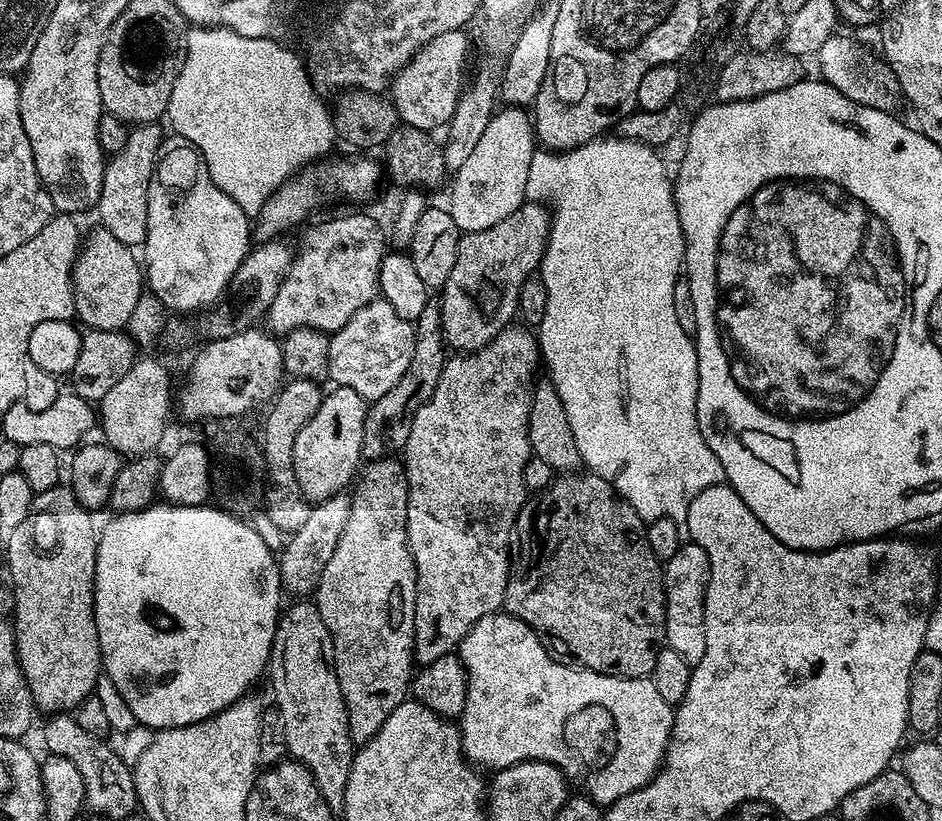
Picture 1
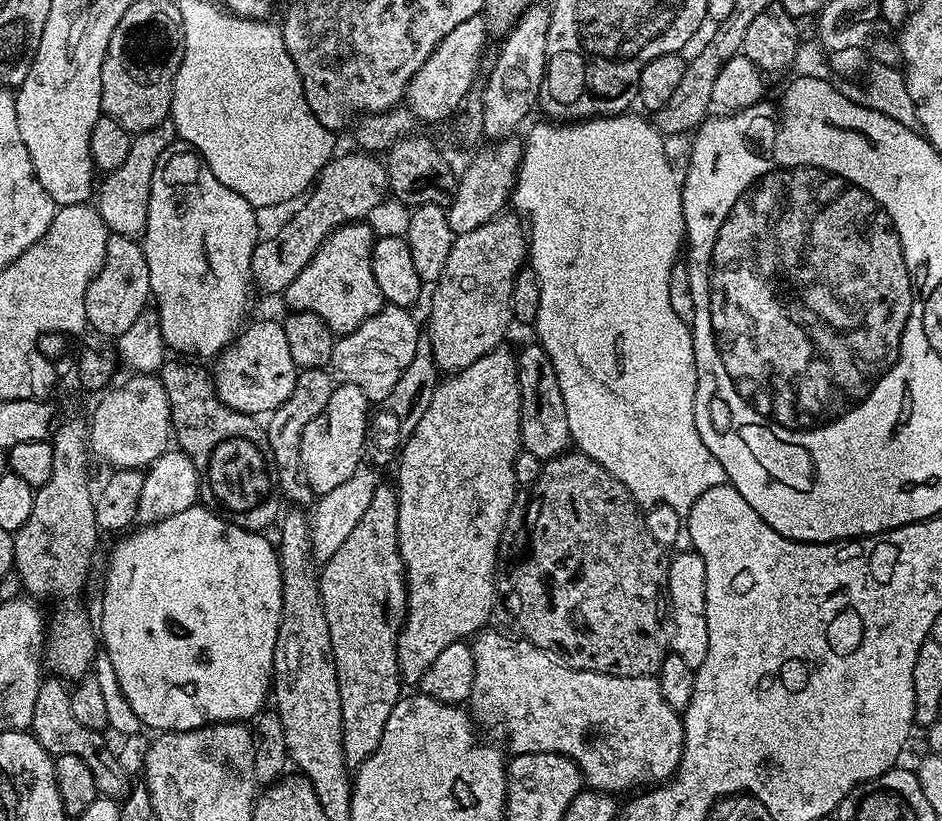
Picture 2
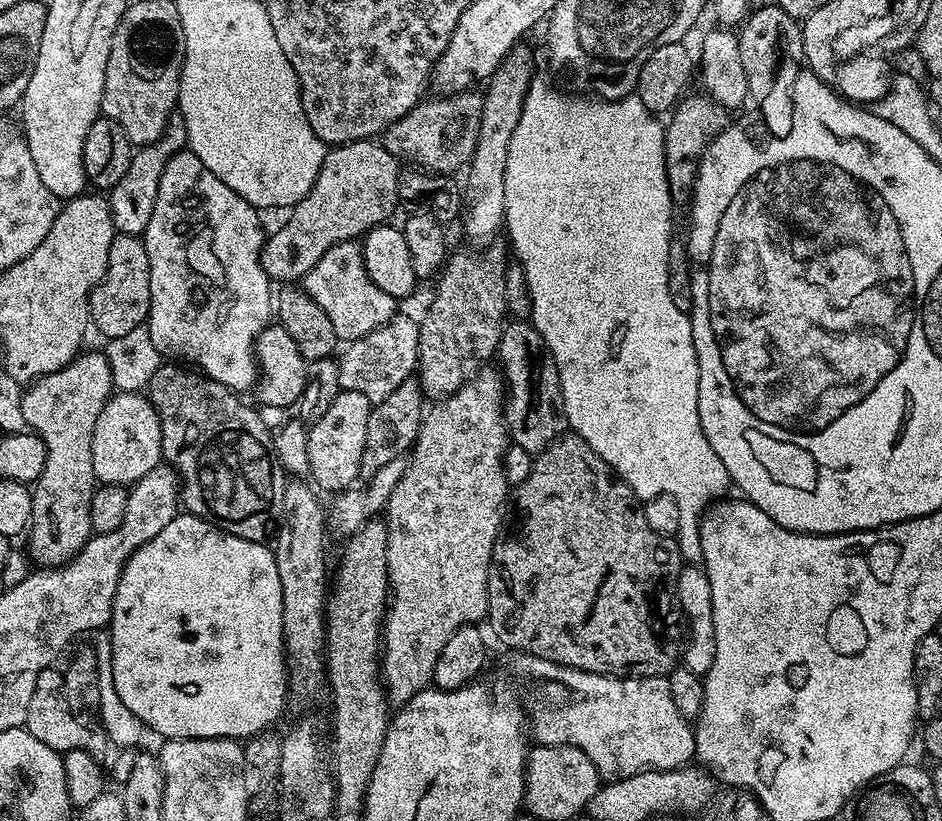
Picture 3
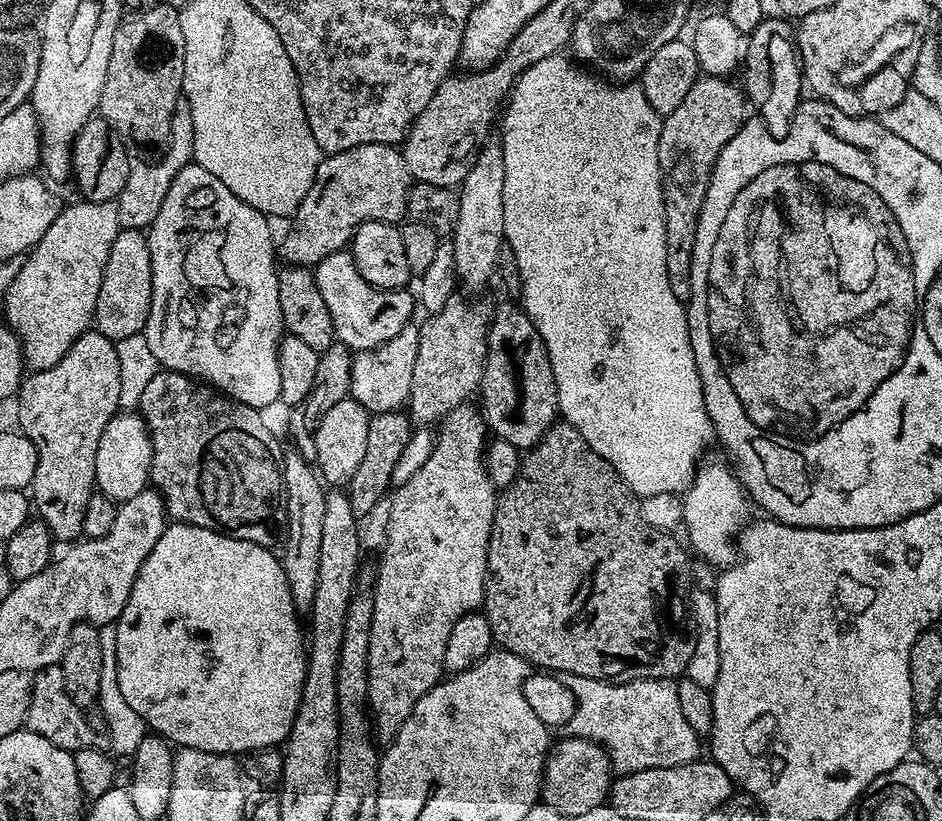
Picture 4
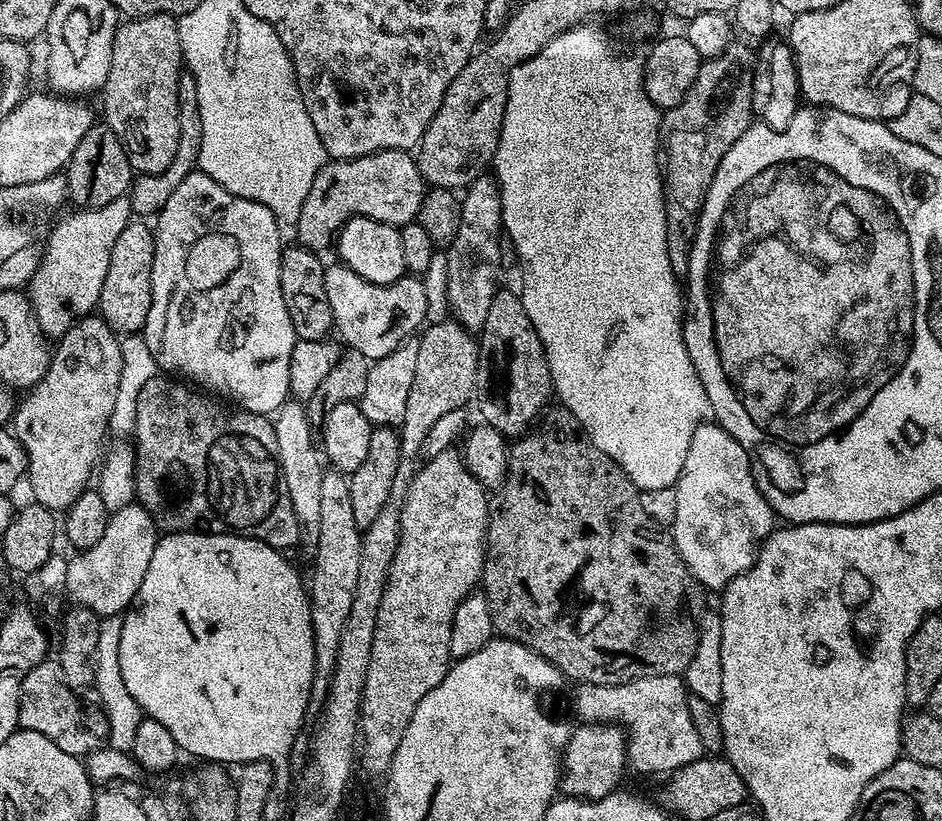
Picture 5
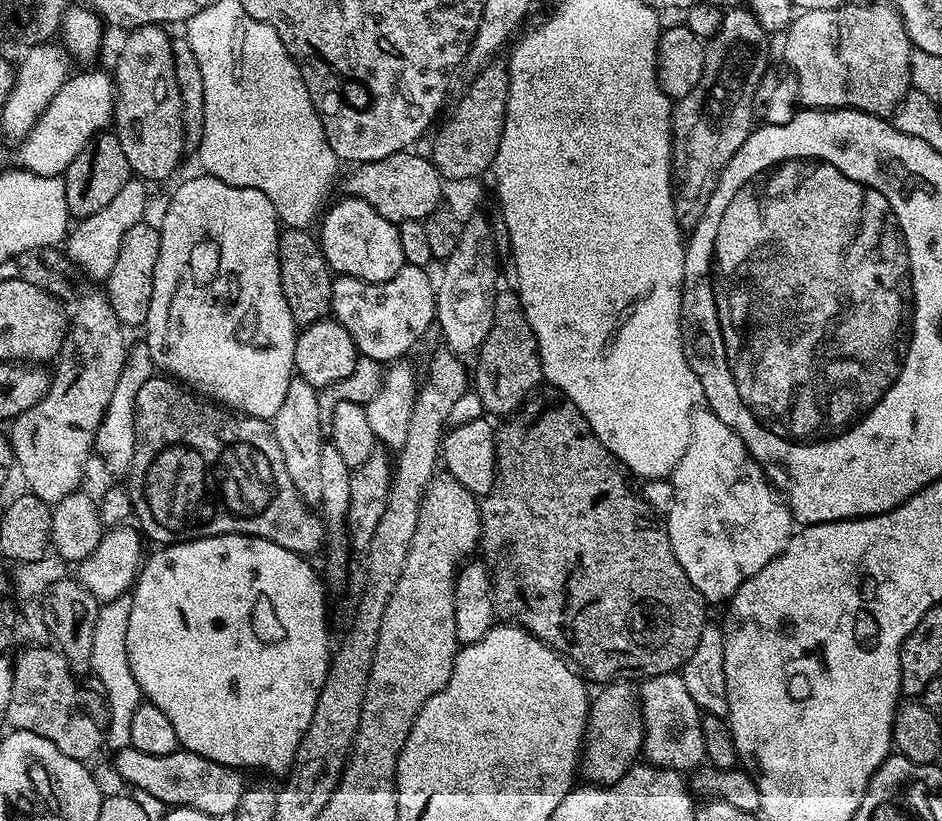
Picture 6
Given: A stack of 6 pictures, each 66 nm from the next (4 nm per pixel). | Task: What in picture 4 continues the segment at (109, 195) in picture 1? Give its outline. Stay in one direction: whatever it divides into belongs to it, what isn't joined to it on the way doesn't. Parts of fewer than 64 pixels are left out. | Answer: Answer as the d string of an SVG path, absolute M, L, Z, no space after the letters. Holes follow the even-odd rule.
M181 98L176 103L176 109L173 112L173 121L170 122L166 147L160 153L165 152L157 160L150 161L149 164L133 163L130 178L126 178L126 186L122 186L116 200L121 229L139 228L147 230L151 228L154 218L158 218L158 210L162 210L162 201L166 199L166 190L170 190L170 182L174 182L178 170L182 170L187 164L193 163L193 150L194 118L190 118L188 101Z

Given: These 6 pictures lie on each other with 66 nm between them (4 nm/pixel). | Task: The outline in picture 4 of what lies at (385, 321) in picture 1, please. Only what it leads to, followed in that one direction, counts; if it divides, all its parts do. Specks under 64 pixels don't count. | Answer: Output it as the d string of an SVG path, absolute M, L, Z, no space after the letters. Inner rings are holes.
M415 323L406 325L390 342L365 352L357 352L352 357L351 399L357 400L370 414L394 412L408 403L410 378L414 378L414 362L418 358L420 330Z

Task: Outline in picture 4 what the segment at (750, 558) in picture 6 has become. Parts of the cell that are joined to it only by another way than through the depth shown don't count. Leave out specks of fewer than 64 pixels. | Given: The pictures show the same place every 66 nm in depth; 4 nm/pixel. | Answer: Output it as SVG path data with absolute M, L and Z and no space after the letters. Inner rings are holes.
M716 460L710 461L709 464L701 463L682 496L684 502L682 528L685 533L688 531L687 547L693 553L696 551L706 563L713 564L716 570L727 568L737 559L738 537L744 525L750 520L749 497L744 487L740 485L735 471L727 463L725 464L719 464Z

